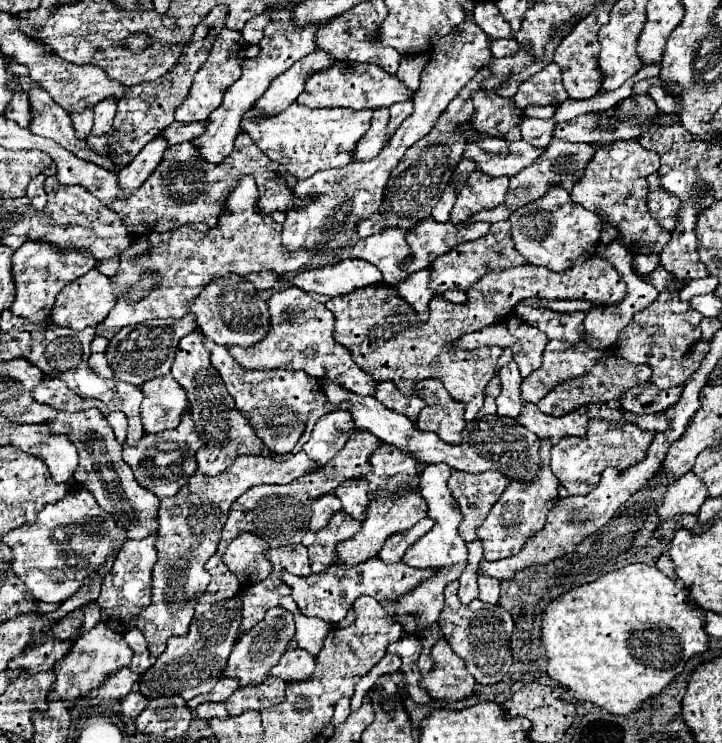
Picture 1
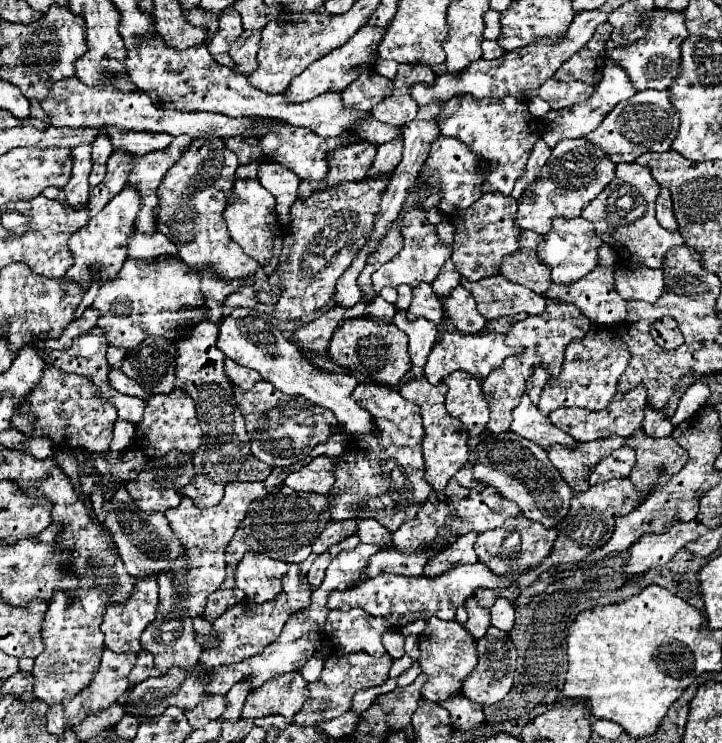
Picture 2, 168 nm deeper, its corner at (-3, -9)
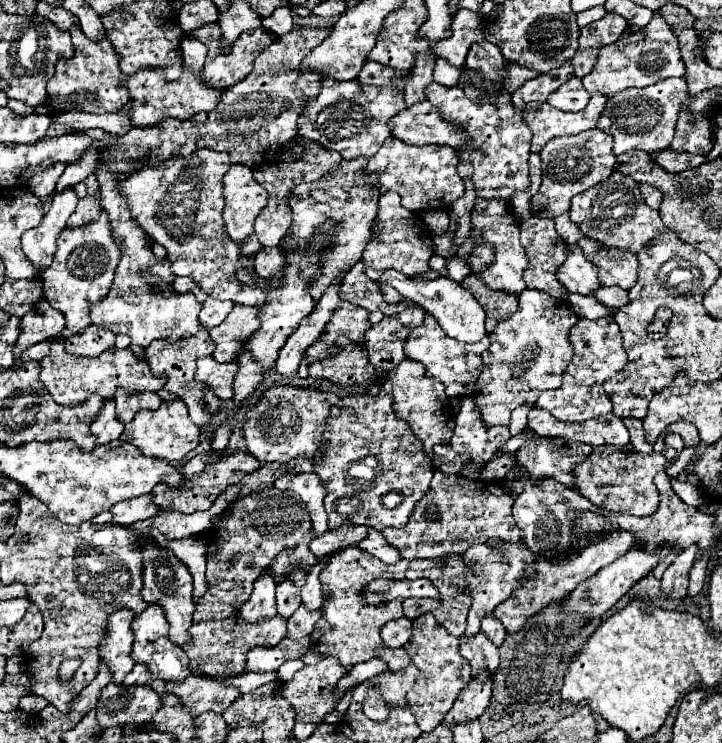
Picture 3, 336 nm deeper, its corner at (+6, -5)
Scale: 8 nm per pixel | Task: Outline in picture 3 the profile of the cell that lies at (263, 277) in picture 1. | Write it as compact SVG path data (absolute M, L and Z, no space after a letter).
M208 297L202 305L202 311L200 311L202 327L206 327L206 329L216 327L220 321L226 319L226 315L230 313L232 307L234 307L234 301L218 301L218 299Z

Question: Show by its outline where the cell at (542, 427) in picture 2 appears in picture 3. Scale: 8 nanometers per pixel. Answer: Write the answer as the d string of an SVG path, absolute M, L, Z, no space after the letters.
M550 437L528 439L518 451L516 461L528 471L532 479L552 477L566 487L572 487L572 469L584 457L592 453L592 445L586 443L570 443Z

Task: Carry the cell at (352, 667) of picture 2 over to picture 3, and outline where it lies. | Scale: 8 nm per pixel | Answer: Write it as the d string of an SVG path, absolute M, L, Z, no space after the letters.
M324 657L320 663L306 665L290 681L286 681L284 683L284 697L290 703L294 703L294 707L296 707L296 721L320 723L324 719L324 715L330 713L338 705L340 695L336 691L336 685L348 673L350 673L350 669L346 669L344 665L338 665L338 661L334 661L334 657Z

